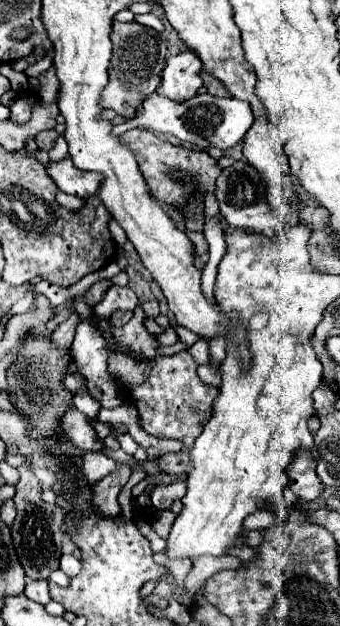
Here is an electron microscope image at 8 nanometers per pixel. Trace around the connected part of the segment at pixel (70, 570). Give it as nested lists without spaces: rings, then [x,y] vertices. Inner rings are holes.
[[[63,555],[61,557],[61,569],[67,577],[75,577],[81,571],[81,561],[75,555]]]

